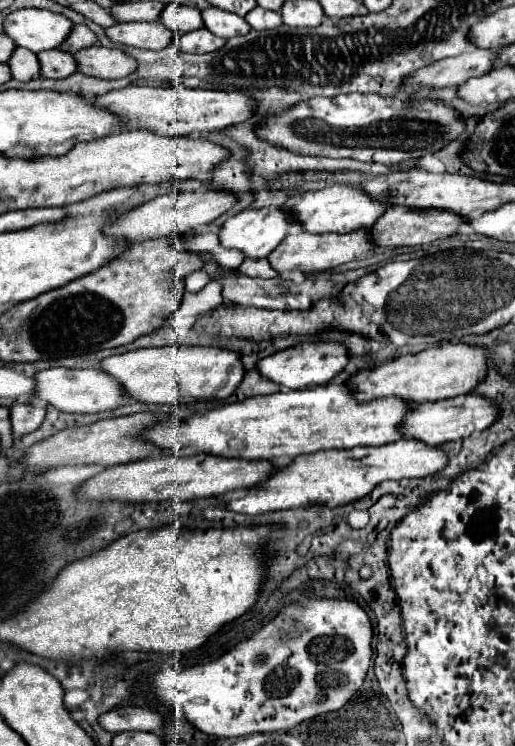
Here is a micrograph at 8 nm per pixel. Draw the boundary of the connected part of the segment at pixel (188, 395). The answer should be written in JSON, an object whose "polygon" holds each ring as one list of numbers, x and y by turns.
{"polygon":[[164,346,142,348,104,358,100,370,114,376,130,398,152,404,188,404,202,400,226,400,244,380,242,356,212,346]]}

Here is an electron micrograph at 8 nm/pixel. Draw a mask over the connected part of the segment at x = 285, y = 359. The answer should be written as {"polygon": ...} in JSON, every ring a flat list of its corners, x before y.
{"polygon":[[302,342,294,348,276,352,262,362,258,362,258,370,262,376,268,380,290,388,290,390,300,390,306,386,318,386,318,384,328,384,338,372,346,368,350,362,350,352,344,344,340,342]]}

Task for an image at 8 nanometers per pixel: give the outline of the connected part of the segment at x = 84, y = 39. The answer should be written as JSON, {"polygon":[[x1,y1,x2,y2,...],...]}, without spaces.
{"polygon":[[78,24,78,26,72,28,70,36,64,40,64,44,62,44,60,48,66,50,66,52,70,52,70,54,76,54,78,50,82,50,82,48,90,48,90,46,94,46,96,42,98,42,96,34,94,34,88,26]]}

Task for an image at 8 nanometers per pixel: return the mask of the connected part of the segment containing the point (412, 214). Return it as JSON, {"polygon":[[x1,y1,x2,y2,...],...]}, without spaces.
{"polygon":[[390,206,382,218,372,226,372,236,378,248,402,248,402,246,424,246,436,240,454,236,458,228,464,224,464,216,448,212,448,210,434,210,434,208,412,208,412,206]]}

